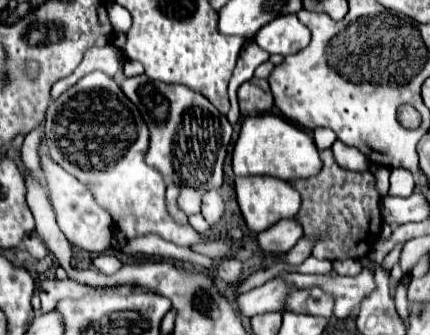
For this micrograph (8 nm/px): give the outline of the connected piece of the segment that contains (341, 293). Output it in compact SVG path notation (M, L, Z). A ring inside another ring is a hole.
M369 257L360 259L362 271L357 277L327 277L327 275L299 275L299 273L285 273L283 279L287 279L297 289L319 285L323 289L329 289L335 295L335 317L349 319L357 315L357 309L361 307L361 301L369 297L375 289L375 277L369 269L371 261Z

